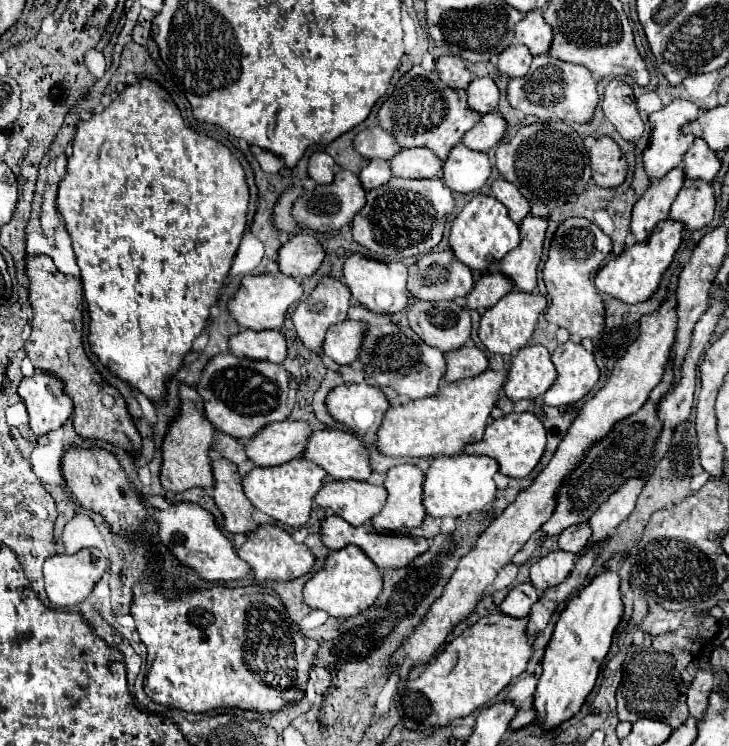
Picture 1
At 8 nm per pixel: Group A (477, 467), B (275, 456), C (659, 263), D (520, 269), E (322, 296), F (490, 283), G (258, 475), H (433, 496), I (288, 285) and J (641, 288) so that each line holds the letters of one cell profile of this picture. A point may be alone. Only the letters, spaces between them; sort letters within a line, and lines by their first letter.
A H
B
C J
D
E
F
G
I

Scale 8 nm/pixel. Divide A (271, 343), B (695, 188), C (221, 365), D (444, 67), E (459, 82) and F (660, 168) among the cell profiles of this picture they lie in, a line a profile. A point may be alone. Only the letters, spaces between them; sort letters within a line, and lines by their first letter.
A
B
C
D E
F

